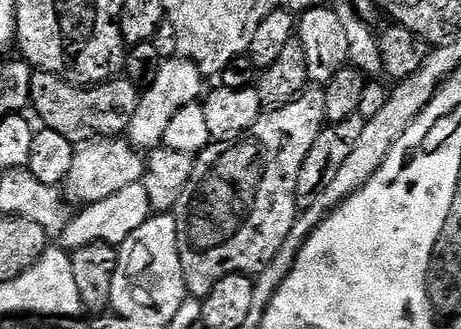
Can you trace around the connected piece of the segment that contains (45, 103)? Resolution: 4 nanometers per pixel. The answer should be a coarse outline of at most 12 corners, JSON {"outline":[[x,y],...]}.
{"outline":[[32,75],[31,105],[120,130],[140,102],[127,76],[71,86]]}

